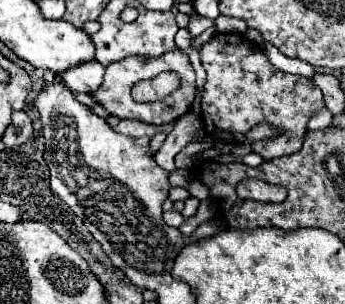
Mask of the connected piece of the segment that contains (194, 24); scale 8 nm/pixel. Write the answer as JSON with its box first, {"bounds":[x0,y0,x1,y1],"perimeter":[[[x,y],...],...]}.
{"bounds":[188,16,214,38],"perimeter":[[[198,16],[198,18],[192,18],[192,20],[190,20],[188,30],[190,30],[190,36],[192,36],[192,38],[198,38],[200,32],[204,32],[204,30],[210,28],[210,26],[214,26],[214,22],[212,22],[210,18],[202,18],[202,16]]]}

